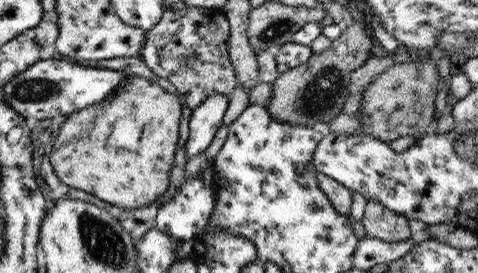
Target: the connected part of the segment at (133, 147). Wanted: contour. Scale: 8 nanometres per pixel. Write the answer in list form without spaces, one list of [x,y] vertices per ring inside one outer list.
[[[142,76],[124,78],[110,97],[96,105],[76,109],[63,118],[50,148],[49,164],[58,179],[74,189],[80,189],[112,205],[134,209],[151,204],[166,191],[167,177],[178,142],[181,115],[179,99]]]

